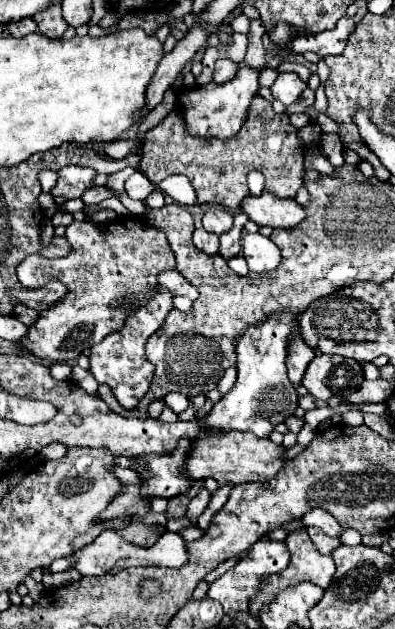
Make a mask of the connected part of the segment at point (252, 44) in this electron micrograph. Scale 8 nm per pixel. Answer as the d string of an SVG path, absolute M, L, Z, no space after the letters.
M261 19L251 21L251 29L248 33L248 47L243 61L254 69L265 67L265 47L263 47L263 35L265 35L265 25Z

